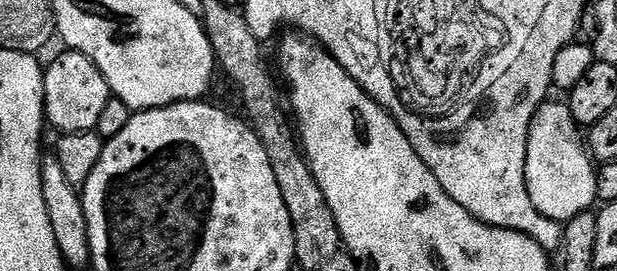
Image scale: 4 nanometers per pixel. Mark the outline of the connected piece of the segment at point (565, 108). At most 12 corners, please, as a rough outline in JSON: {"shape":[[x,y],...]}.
{"shape":[[562,99],[533,114],[525,182],[550,220],[597,204],[596,165]]}

